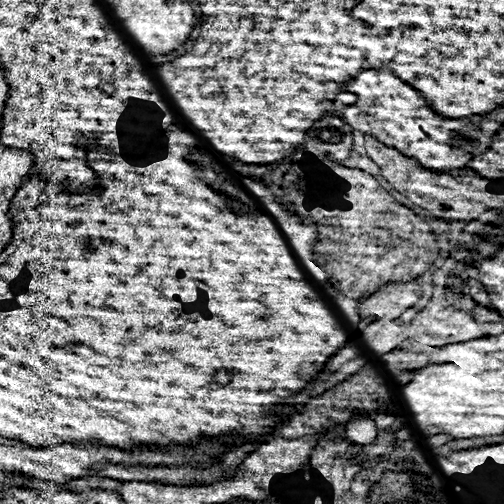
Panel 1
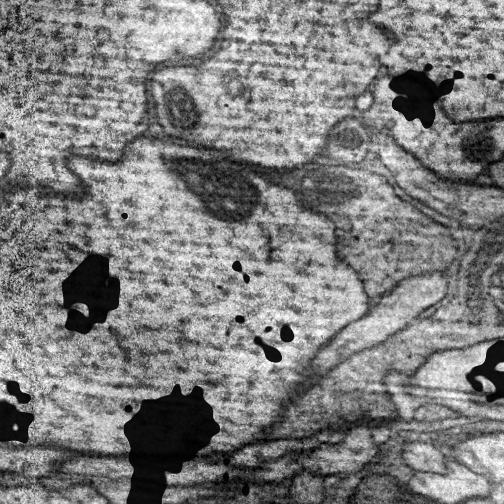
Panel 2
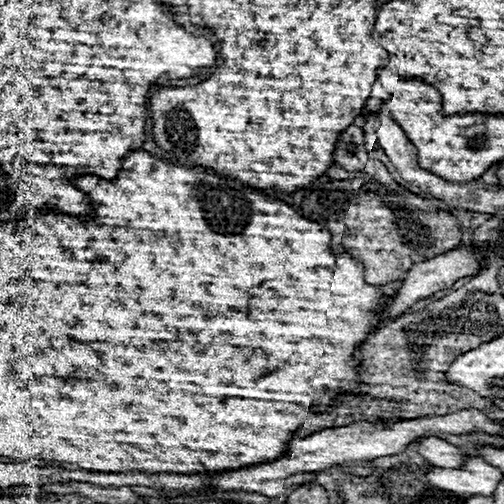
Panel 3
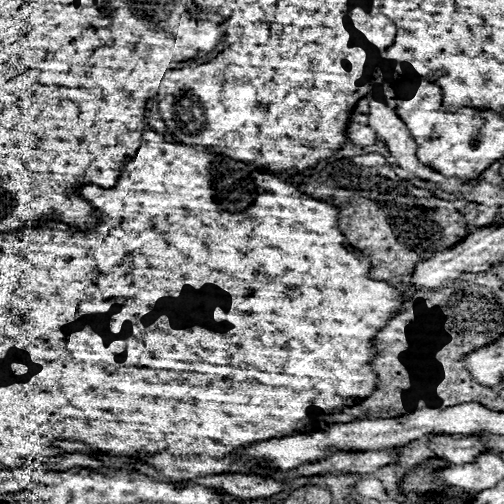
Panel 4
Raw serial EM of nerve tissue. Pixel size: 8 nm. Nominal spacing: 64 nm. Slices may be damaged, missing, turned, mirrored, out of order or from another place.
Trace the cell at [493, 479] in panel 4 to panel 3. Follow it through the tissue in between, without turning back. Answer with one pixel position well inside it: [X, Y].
[477, 477]

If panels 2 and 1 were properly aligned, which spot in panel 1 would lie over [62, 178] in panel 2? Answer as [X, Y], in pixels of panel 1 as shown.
[83, 177]

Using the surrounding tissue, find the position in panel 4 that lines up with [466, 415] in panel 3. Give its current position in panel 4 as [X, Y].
[467, 410]

